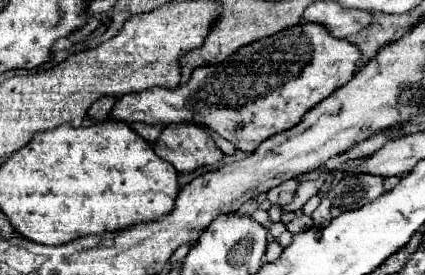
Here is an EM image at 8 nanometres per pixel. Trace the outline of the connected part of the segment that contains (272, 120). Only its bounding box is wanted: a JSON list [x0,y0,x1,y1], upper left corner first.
[112,24,360,152]

